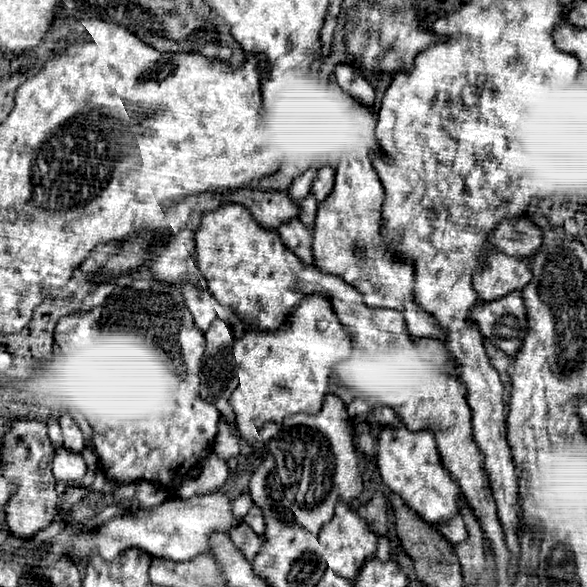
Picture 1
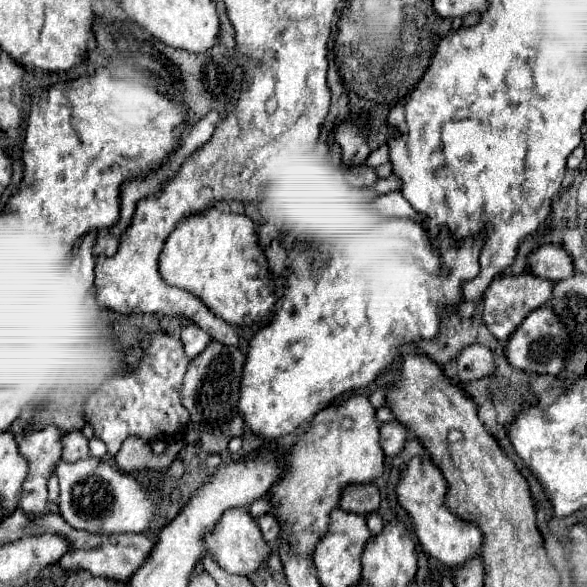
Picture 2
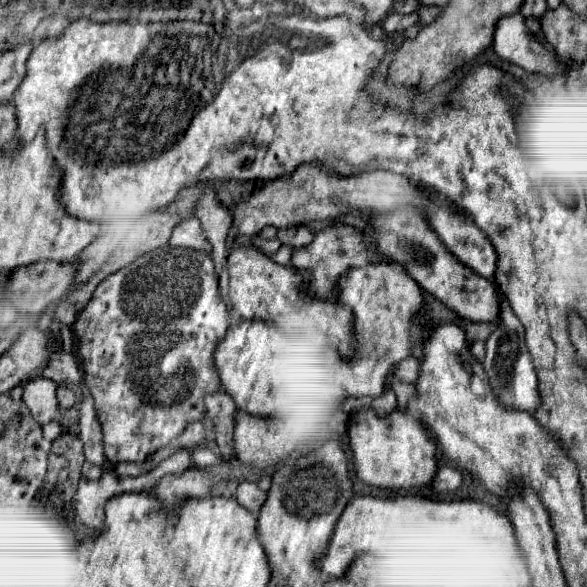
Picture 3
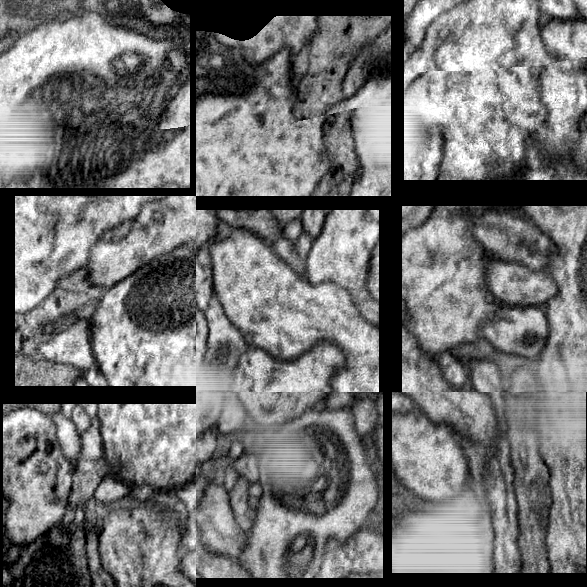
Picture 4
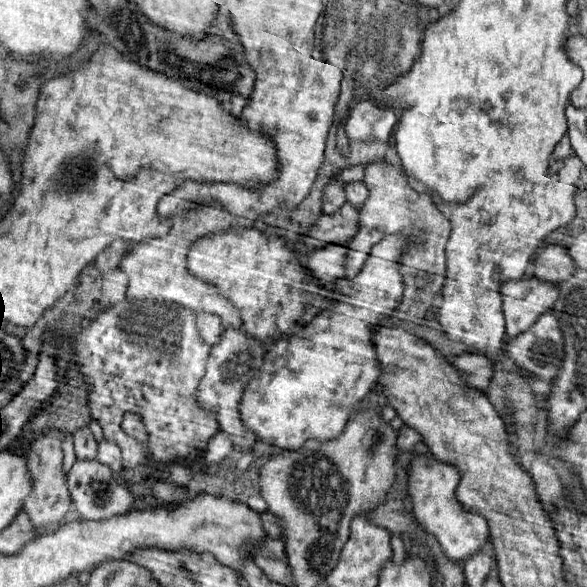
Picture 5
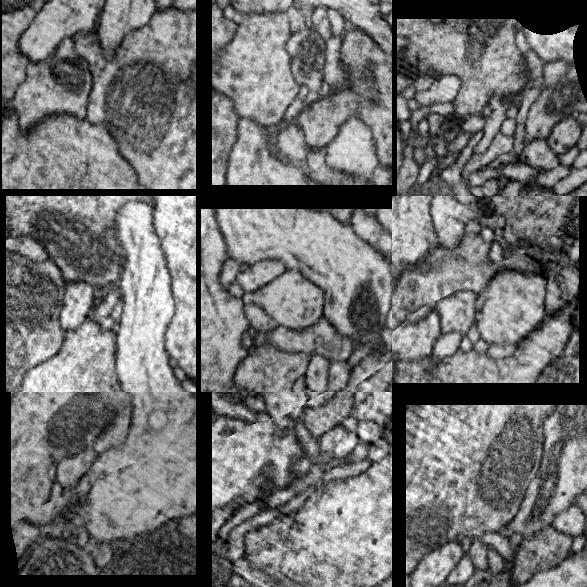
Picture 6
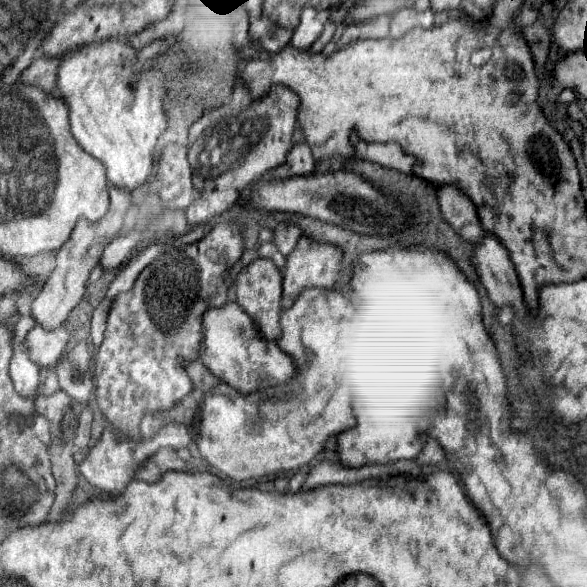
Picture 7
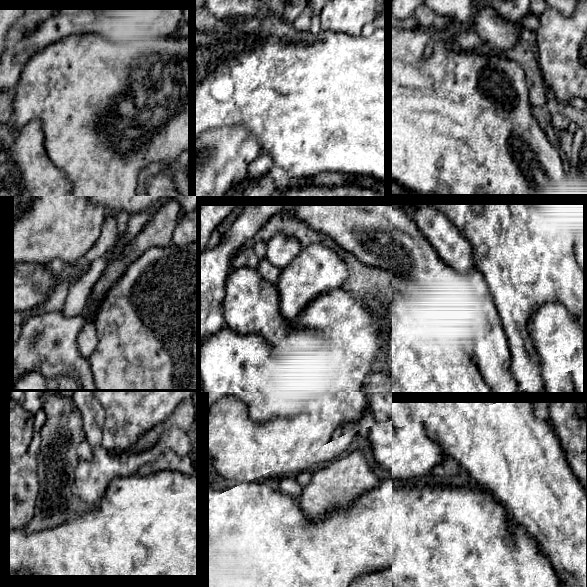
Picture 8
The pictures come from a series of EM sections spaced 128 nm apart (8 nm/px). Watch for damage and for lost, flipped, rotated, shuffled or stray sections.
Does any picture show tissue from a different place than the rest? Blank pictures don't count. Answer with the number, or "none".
6

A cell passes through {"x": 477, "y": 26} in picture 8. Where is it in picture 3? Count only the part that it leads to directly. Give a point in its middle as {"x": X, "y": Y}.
{"x": 513, "y": 43}

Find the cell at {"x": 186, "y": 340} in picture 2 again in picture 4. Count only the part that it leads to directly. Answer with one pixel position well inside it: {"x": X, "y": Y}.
{"x": 199, "y": 278}

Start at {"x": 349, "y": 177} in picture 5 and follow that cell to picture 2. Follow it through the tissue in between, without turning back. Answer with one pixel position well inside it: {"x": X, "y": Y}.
{"x": 380, "y": 157}

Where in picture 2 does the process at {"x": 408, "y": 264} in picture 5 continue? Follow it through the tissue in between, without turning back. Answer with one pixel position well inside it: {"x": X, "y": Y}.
{"x": 394, "y": 206}

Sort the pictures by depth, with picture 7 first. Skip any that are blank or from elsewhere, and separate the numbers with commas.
7, 8, 3, 4, 1, 5, 2

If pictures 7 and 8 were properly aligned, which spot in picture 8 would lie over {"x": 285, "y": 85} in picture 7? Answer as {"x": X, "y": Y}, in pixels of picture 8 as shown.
{"x": 264, "y": 89}

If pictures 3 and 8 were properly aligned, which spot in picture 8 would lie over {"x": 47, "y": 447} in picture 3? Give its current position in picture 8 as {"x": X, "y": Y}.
{"x": 43, "y": 439}

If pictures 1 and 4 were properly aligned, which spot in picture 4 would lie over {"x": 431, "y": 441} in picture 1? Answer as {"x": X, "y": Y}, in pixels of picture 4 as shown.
{"x": 450, "y": 435}

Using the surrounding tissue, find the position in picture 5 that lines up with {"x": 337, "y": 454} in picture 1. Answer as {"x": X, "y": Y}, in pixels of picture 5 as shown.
{"x": 357, "y": 473}

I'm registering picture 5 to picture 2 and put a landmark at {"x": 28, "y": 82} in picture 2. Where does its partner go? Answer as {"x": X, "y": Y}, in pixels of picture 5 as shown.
{"x": 43, "y": 90}

